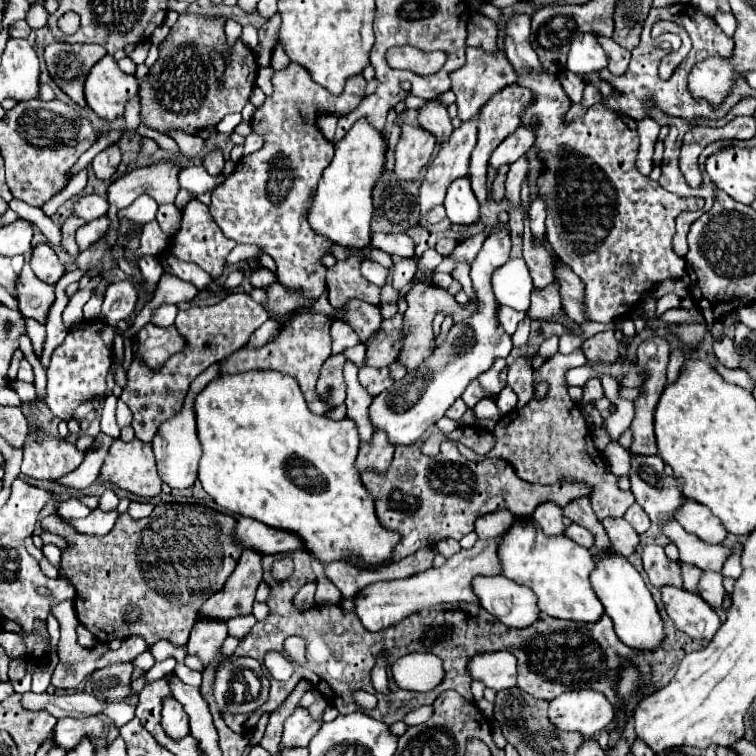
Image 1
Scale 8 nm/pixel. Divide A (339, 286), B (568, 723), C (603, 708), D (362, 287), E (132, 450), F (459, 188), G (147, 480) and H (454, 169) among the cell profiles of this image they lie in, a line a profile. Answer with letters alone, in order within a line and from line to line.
A D
B C
E G
F
H

